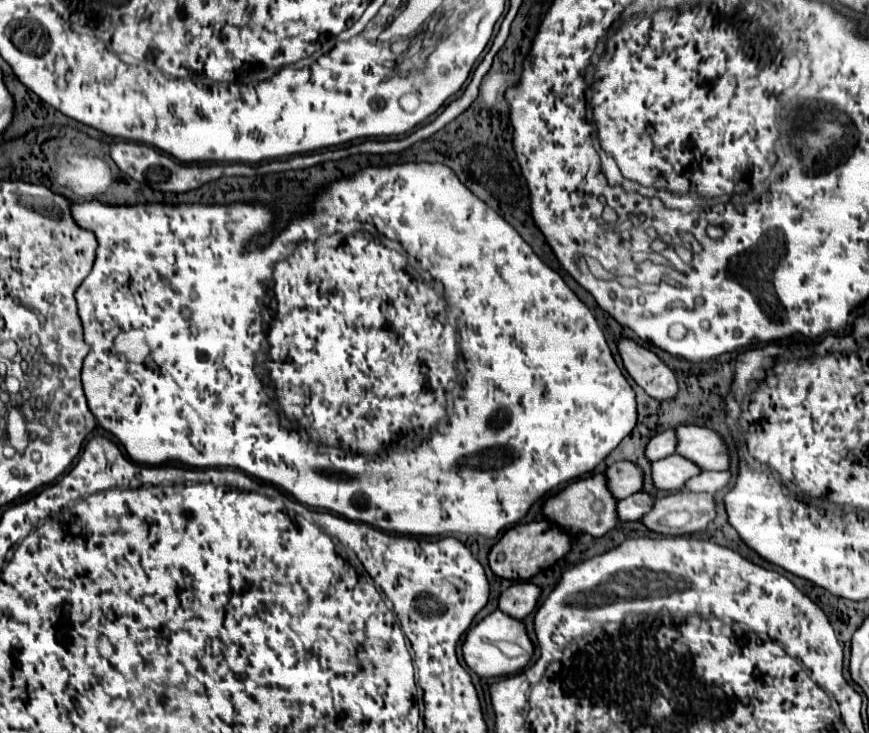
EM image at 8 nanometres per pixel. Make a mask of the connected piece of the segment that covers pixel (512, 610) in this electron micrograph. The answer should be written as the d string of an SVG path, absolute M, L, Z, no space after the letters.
M512 583L506 591L502 591L498 599L498 609L514 619L524 619L536 609L536 601L540 595L540 587L532 583Z

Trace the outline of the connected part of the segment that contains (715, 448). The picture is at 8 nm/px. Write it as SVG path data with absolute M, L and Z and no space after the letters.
M676 427L676 453L696 463L702 471L728 469L728 451L720 435L706 427Z

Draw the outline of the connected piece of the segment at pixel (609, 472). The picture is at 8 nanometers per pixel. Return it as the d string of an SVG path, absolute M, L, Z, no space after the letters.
M620 461L610 465L606 471L606 485L616 499L630 497L632 493L642 489L642 471L638 465L630 461Z

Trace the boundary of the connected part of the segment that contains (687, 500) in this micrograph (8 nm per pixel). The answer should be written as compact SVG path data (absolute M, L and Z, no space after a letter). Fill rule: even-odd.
M680 489L658 497L640 523L660 535L688 535L704 531L714 517L716 505L708 493L688 493Z

